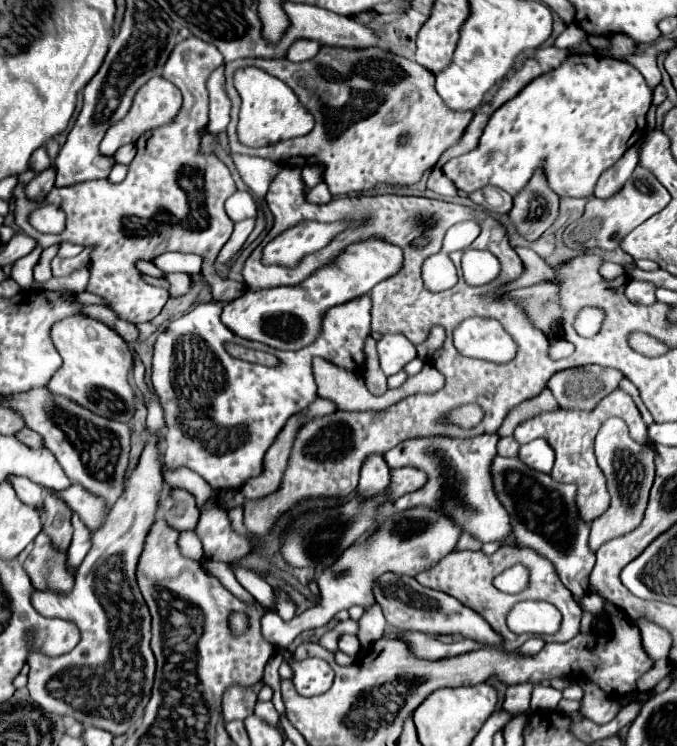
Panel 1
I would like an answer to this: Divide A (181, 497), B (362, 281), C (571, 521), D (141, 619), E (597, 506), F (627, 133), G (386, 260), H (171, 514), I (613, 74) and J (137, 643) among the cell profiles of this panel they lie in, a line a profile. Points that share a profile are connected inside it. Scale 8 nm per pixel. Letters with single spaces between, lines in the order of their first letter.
A H
B G
C
D J
E
F I

